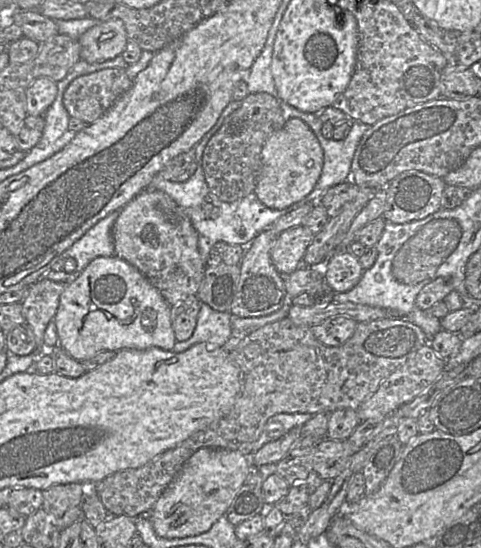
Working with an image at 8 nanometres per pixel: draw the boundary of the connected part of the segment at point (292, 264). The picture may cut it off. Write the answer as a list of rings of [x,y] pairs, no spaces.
[[[303,225],[281,232],[270,251],[276,270],[280,274],[290,274],[302,266],[304,255],[314,236],[311,230]]]

